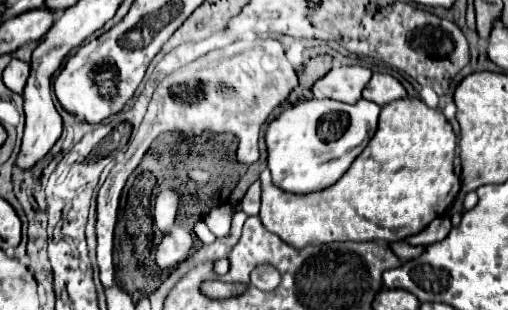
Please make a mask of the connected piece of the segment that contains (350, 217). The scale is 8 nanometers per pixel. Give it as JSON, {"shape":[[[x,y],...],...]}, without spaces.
{"shape":[[[416,97],[396,99],[382,107],[376,135],[356,157],[346,175],[332,187],[308,195],[292,195],[272,185],[268,169],[262,171],[262,209],[258,217],[270,233],[276,233],[282,241],[290,243],[296,249],[302,249],[306,245],[324,245],[332,241],[402,241],[426,229],[428,223],[432,223],[436,217],[442,217],[458,195],[460,179],[454,173],[454,157],[456,135],[442,111],[430,109]]]}

